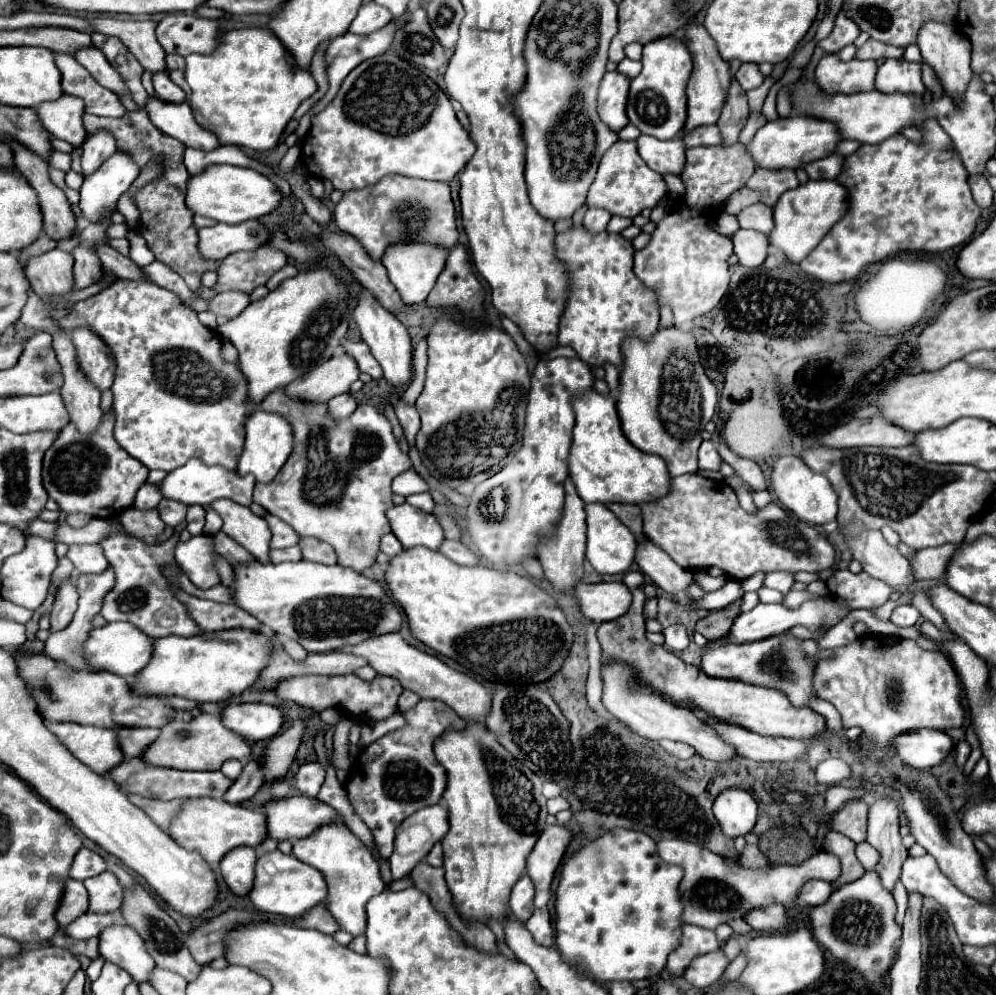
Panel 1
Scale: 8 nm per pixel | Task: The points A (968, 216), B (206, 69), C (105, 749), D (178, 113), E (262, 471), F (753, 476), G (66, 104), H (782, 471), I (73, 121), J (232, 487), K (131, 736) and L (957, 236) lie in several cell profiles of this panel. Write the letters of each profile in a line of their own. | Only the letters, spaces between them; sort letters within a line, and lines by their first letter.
A L
B
C
D
E
F
G I
H
J
K

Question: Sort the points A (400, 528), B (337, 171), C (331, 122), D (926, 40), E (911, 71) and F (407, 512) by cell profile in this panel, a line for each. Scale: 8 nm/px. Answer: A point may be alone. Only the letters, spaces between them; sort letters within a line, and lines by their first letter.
A F
B C
D
E

